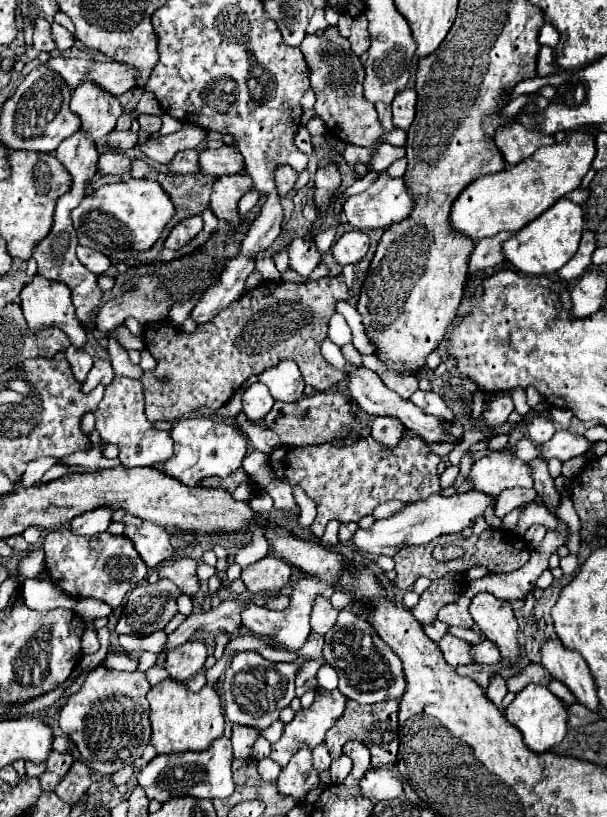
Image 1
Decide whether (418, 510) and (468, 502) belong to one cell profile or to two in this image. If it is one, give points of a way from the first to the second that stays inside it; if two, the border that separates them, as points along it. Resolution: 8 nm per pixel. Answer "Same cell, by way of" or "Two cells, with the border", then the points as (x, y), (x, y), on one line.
Same cell, by way of (444, 514)

